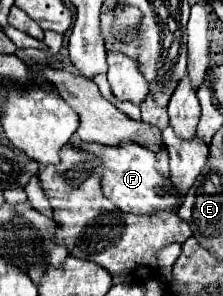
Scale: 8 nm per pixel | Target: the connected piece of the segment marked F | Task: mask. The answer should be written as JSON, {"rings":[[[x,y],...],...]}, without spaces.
{"rings":[[[73,135],[71,145],[95,153],[103,159],[103,193],[125,213],[133,215],[161,215],[161,213],[175,213],[181,201],[179,189],[173,185],[169,175],[163,175],[157,169],[157,153],[143,149],[131,141],[123,141],[119,147],[107,147],[99,143],[85,143]]]}

